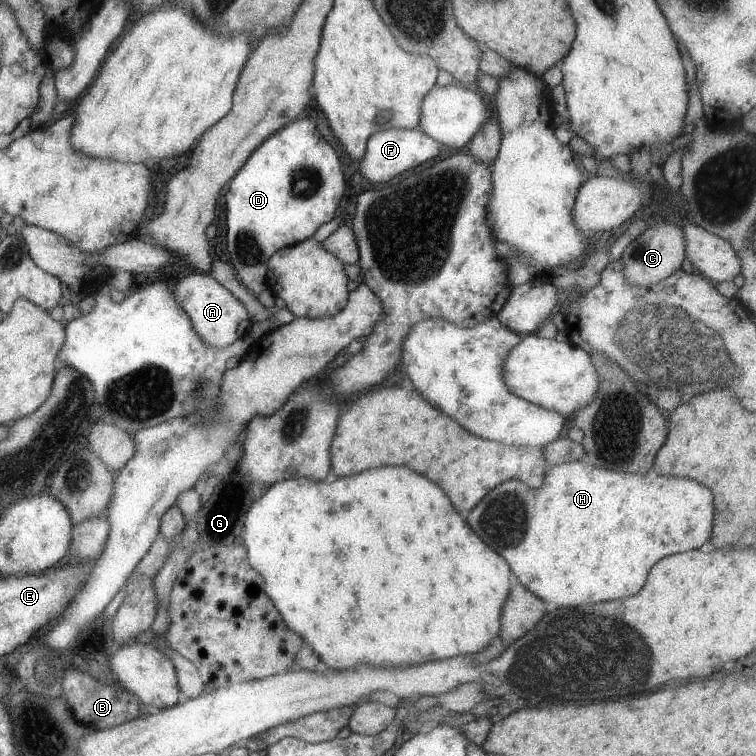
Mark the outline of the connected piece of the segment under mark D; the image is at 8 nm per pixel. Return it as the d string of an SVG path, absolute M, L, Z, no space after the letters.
M311 116L293 119L270 134L231 178L225 194L225 242L229 266L238 281L256 298L265 288L267 261L280 248L293 246L310 237L321 224L333 219L345 190L338 154L321 137Z

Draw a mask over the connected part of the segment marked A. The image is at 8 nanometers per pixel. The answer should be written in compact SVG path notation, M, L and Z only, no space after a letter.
M193 272L177 281L172 290L175 302L189 317L192 329L199 338L209 347L220 349L247 336L253 322L243 305L211 274Z

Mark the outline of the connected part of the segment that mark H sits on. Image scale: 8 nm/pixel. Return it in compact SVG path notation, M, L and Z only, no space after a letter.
M579 459L579 462L559 463L558 465L547 468L542 483L535 488L529 488L517 479L509 479L499 483L491 492L487 492L483 496L483 500L479 500L479 504L467 514L467 524L471 526L471 530L475 530L475 534L487 546L491 546L491 550L495 550L499 556L503 556L511 568L511 572L515 574L517 580L529 592L532 592L542 601L548 602L554 608L575 608L581 604L597 604L597 602L607 602L613 598L623 598L623 596L631 596L635 592L639 592L639 588L645 582L645 576L649 572L649 568L661 558L669 556L669 554L680 553L691 550L691 548L699 549L699 546L707 546L707 540L711 536L711 518L713 518L713 496L711 492L687 478L671 478L671 476L659 476L653 470L649 470L647 474L639 476L639 474L629 474L612 470L603 470L603 468L593 468L585 461Z

